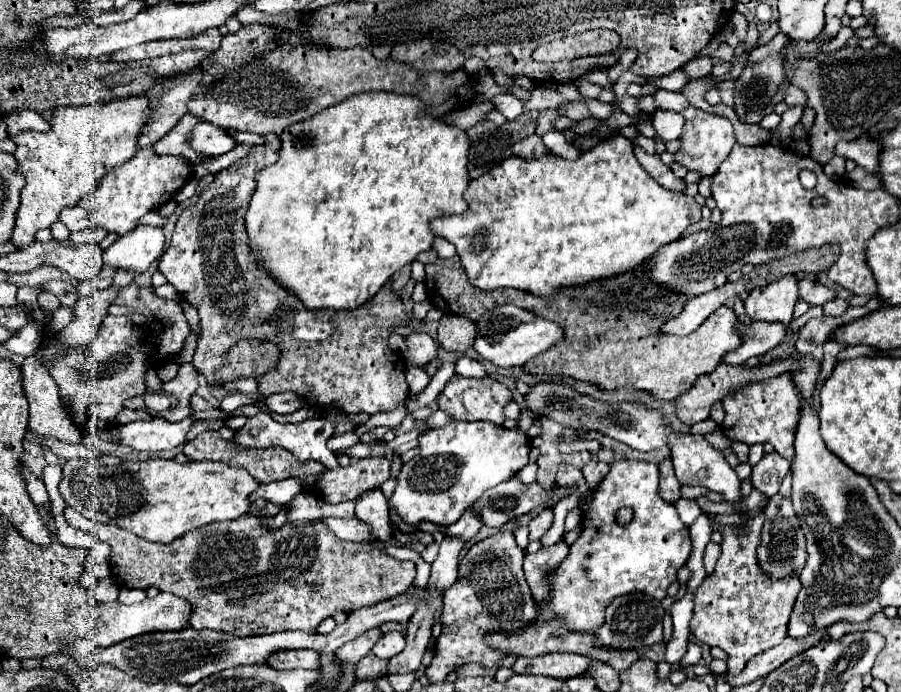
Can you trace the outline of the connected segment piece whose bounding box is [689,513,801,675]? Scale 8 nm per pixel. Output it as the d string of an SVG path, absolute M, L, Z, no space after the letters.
M763 513L749 519L747 537L733 537L727 525L713 523L713 531L725 529L725 539L721 543L723 553L715 571L707 575L693 593L695 607L689 629L699 641L711 647L721 647L729 655L729 675L741 673L751 657L779 645L785 639L785 625L789 623L789 613L793 609L793 601L797 599L797 589L801 589L797 577L773 581L761 573L757 565L761 525Z

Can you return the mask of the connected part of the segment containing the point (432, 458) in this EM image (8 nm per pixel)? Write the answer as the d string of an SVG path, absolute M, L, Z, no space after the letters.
M455 421L439 429L431 429L425 435L419 437L421 455L409 459L401 473L397 475L397 485L393 495L387 499L387 505L397 517L415 527L421 521L431 521L439 525L453 525L463 511L467 511L487 489L511 479L517 471L521 471L529 463L529 439L515 427L515 429L503 429L501 425L493 425L489 421Z

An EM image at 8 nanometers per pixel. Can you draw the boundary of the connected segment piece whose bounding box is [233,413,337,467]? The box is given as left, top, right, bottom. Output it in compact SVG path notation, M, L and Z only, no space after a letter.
M263 413L253 417L247 427L235 431L233 443L239 447L283 447L283 449L289 449L295 457L301 457L303 461L315 459L327 467L337 467L337 455L327 449L327 439L333 435L333 431L335 431L335 423L323 417L305 419L301 423L279 423L271 415Z

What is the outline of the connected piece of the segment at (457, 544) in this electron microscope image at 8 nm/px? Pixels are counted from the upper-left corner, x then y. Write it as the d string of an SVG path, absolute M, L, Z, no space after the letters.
M445 537L439 555L431 565L431 579L429 579L429 589L449 589L457 581L457 563L459 563L459 553L465 547L467 541L459 537Z

